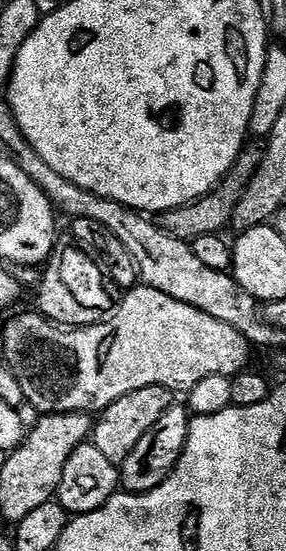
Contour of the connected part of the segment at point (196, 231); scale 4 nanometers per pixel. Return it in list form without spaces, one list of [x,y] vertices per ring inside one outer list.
[[[246,145],[242,147],[236,161],[231,165],[231,169],[221,178],[220,183],[212,191],[209,191],[203,197],[199,197],[193,203],[176,207],[170,211],[160,212],[155,219],[157,226],[171,237],[186,241],[224,232],[224,227],[228,228],[232,224],[235,205],[239,205],[247,185],[251,185],[251,181],[256,177],[264,156],[264,146],[252,147],[252,145]]]

